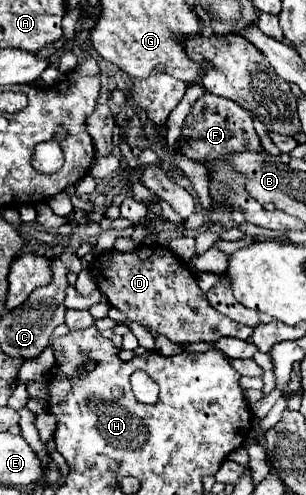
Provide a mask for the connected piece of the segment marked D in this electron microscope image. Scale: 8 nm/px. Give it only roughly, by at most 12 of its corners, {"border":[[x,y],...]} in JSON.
{"border":[[158,244],[92,262],[128,322],[180,346],[248,340]]}

